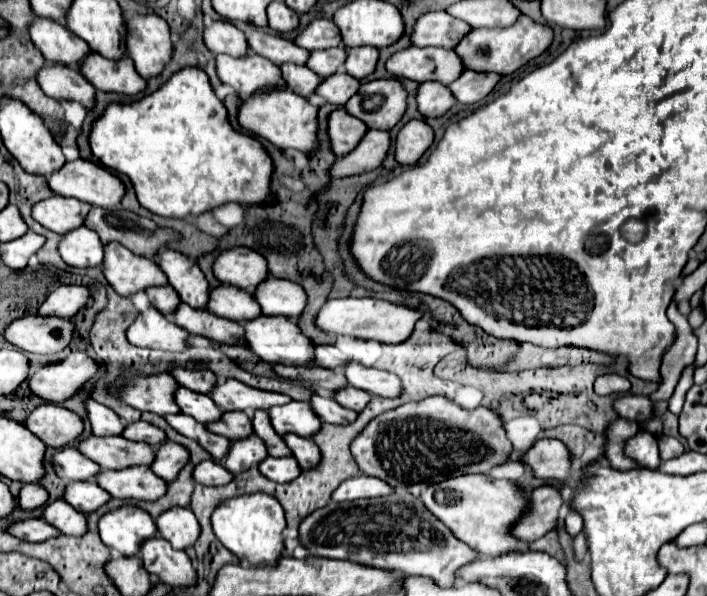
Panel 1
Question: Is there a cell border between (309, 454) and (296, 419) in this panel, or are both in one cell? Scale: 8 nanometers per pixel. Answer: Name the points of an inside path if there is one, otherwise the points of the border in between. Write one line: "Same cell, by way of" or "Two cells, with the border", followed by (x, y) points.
Two cells, with the border (284, 437), (285, 435), (293, 434), (303, 436), (304, 438), (312, 438)

